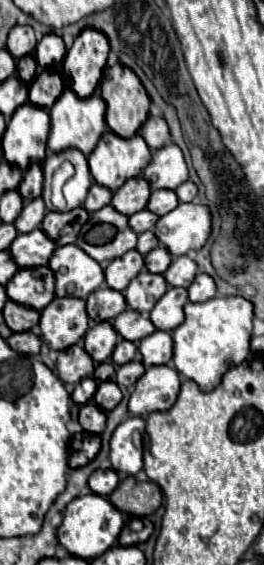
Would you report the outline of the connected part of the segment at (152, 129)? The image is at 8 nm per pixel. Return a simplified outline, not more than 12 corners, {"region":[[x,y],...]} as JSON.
{"region":[[149,116],[141,136],[155,150],[171,142],[163,116]]}

